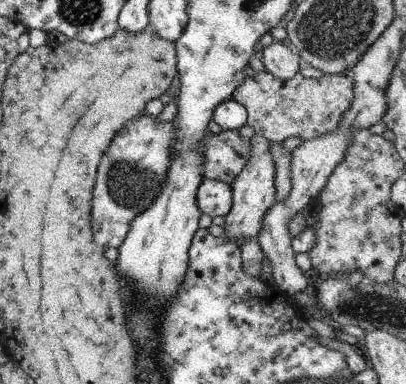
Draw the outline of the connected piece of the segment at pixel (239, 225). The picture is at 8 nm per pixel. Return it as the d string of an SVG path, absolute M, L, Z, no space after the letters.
M254 133L249 142L251 143L250 157L242 171L229 184L232 192L231 208L224 216L223 222L224 237L234 240L236 245L240 245L248 238L257 237L264 214L276 202L273 182L275 165L269 152L269 141L262 135Z

